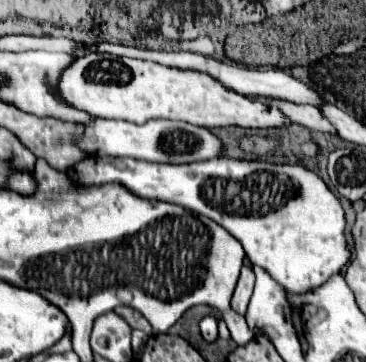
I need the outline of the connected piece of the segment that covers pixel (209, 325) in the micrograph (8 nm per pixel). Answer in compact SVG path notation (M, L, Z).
M204 317L200 321L200 331L202 331L202 337L212 343L216 337L218 337L218 325L216 325L216 319L214 317Z

